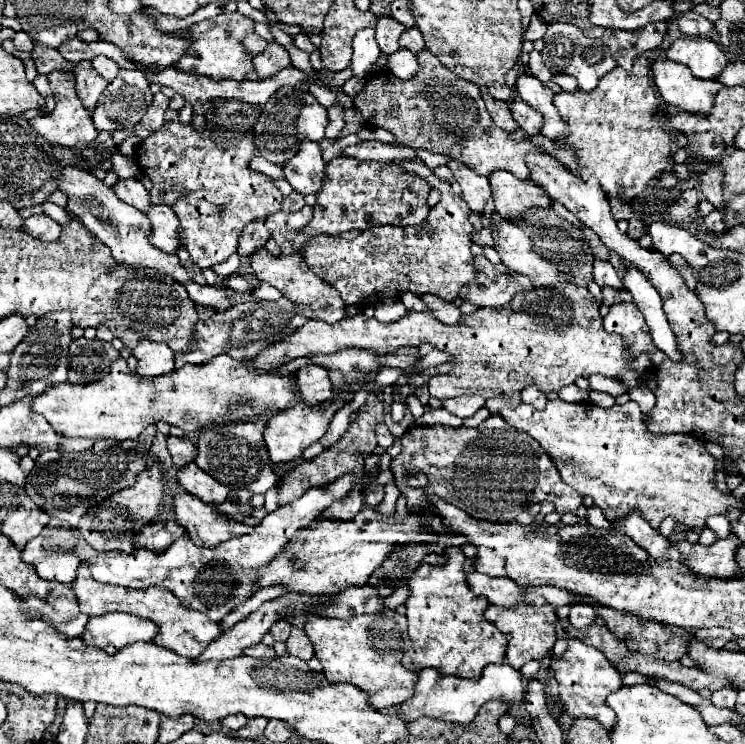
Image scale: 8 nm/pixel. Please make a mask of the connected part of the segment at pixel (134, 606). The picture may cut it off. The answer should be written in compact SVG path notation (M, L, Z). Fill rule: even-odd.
M81 562L79 570L77 570L77 578L69 586L77 594L77 600L79 600L83 614L103 616L109 612L129 612L129 614L135 614L141 618L149 618L161 630L161 636L155 638L155 644L169 648L185 658L197 658L209 646L211 640L217 640L221 636L219 624L211 622L207 616L201 616L201 612L185 608L181 602L177 602L177 596L167 588L149 586L149 588L135 590L135 588L97 582L89 572L87 562Z

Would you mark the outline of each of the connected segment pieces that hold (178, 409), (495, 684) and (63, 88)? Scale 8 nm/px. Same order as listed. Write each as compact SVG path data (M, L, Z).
M221 354L209 364L185 364L183 368L177 368L171 374L163 374L157 378L145 378L137 372L131 372L125 358L119 358L111 364L111 372L93 384L59 384L47 388L43 394L39 394L33 402L33 410L43 414L47 422L53 426L55 432L71 438L113 438L113 440L137 440L139 434L149 426L157 422L167 422L171 426L179 426L185 432L201 432L209 424L215 424L219 420L223 422L241 422L251 416L273 416L285 408L291 406L293 398L297 394L297 386L293 384L293 374L281 374L279 368L275 370L261 370L261 368L247 368L245 364L233 360L229 354Z
M489 664L481 678L475 680L461 680L457 676L443 676L439 674L435 668L425 668L419 672L419 680L415 684L415 694L401 704L399 714L403 720L417 720L421 716L429 716L429 718L441 718L453 724L461 724L461 726L471 726L473 718L477 716L479 708L489 702L489 700L501 700L503 704L511 708L521 706L525 700L525 688L527 688L529 680L521 674L521 670L509 666L509 664Z
M55 70L47 78L49 78L49 86L51 86L51 90L55 94L55 110L51 114L47 114L47 116L39 116L39 118L29 120L33 130L39 132L49 144L61 144L65 148L71 148L77 142L91 142L91 140L95 140L99 132L95 130L95 126L91 122L89 110L81 104L81 98L75 94L73 72Z

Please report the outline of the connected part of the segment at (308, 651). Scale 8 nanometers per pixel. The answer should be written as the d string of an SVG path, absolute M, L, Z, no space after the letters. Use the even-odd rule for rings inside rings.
M291 628L291 636L287 638L287 652L301 658L301 660L311 660L313 658L313 648L307 640L307 636L303 634L305 630L303 628Z

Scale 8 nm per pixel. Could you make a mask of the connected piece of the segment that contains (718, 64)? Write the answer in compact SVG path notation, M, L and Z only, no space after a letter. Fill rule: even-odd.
M683 36L671 44L667 58L685 64L697 78L717 78L729 64L719 46L707 38Z

